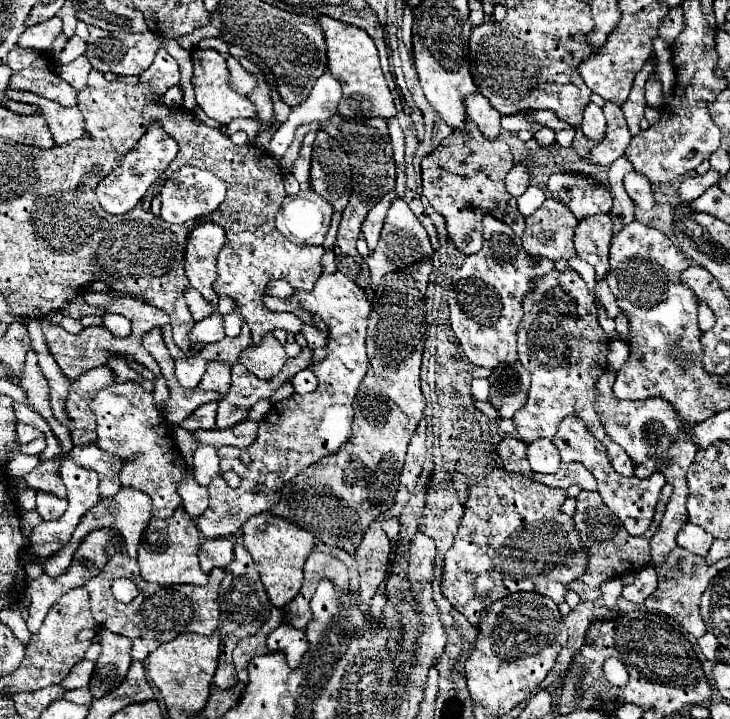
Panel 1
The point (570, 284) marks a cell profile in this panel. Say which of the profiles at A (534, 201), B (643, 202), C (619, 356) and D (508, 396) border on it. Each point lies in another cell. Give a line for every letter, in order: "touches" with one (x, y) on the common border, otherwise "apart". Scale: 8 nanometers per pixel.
A: apart
B: apart
C: touches (606, 354)
D: touches (528, 389)

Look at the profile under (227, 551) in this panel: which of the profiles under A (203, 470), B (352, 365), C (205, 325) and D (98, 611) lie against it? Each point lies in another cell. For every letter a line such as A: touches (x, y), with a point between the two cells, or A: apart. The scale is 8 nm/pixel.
A: apart
B: touches (219, 537)
C: apart
D: touches (217, 567)

